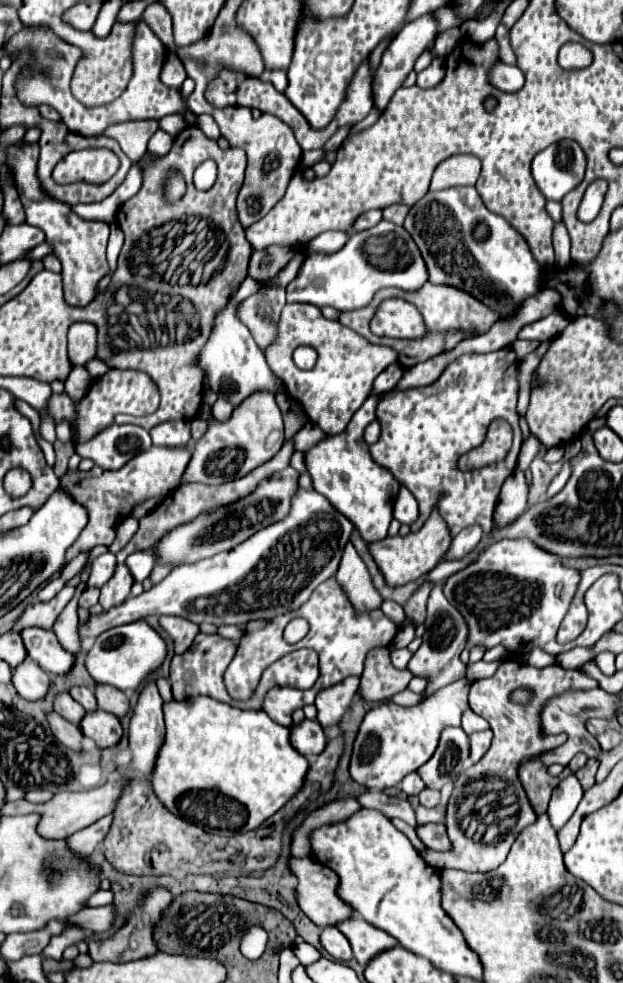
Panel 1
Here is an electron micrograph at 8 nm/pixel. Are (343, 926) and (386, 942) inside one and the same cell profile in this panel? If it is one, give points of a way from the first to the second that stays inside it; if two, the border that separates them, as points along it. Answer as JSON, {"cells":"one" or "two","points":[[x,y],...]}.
{"cells":"one","points":[[371,935]]}

